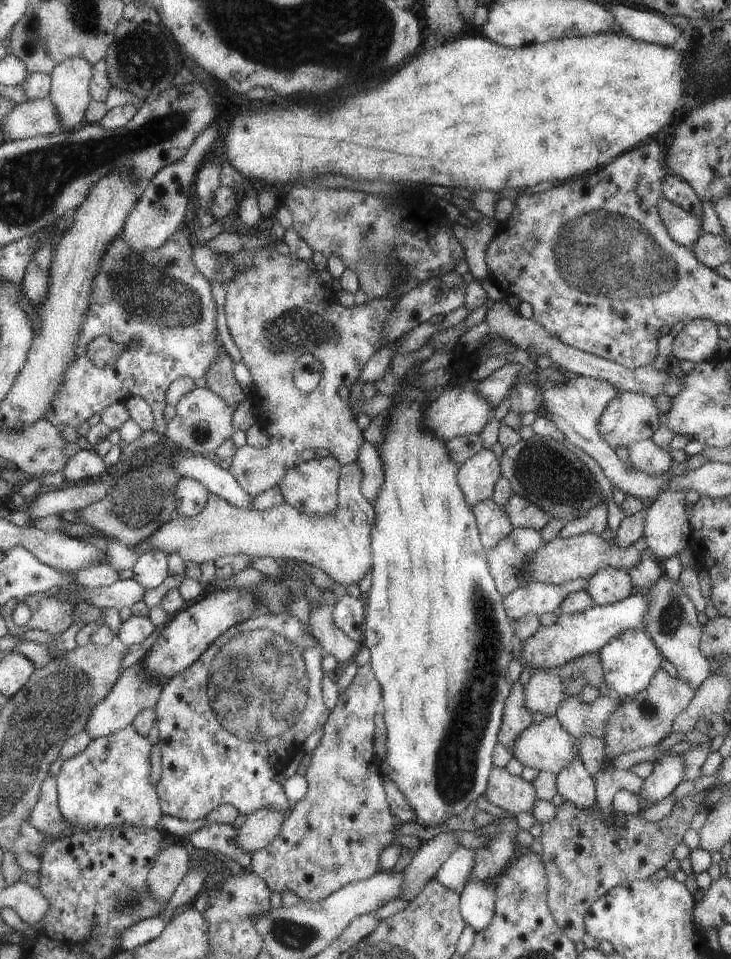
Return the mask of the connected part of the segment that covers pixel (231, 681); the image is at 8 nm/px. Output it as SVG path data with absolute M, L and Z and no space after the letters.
M261 611L243 623L228 628L223 635L213 643L203 655L186 671L180 672L175 678L167 680L163 685L158 703L155 705L156 723L159 727L158 746L162 751L162 778L157 784L159 800L163 804L164 815L176 817L182 821L196 821L211 815L222 805L234 806L239 814L250 815L260 808L278 810L285 815L292 809L288 796L284 792L283 778L288 772L288 766L304 752L304 744L308 744L308 736L322 728L331 719L332 708L328 708L328 700L324 700L324 648L316 640L312 632L308 632L308 624L302 624L288 612L272 614Z

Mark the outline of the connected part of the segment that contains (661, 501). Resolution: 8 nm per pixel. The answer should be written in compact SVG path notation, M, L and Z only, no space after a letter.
M666 490L661 492L656 500L645 508L643 538L647 546L654 552L653 557L660 561L670 559L680 554L686 548L690 548L690 534L692 530L688 518L686 518L685 492L682 490Z

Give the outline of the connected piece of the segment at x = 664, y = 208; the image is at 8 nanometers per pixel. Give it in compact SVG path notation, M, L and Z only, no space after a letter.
M669 199L659 204L660 213L667 224L668 233L676 243L692 248L703 234L701 218Z

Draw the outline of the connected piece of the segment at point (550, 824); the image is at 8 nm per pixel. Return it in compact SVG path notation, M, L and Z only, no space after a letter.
M701 794L686 796L676 801L672 813L659 822L647 822L639 815L623 813L610 813L608 816L602 816L602 812L598 812L596 805L582 810L569 800L565 800L563 804L556 807L556 816L545 824L541 824L542 836L539 839L543 845L543 851L540 854L547 868L548 902L551 912L567 937L571 937L576 942L584 940L587 934L585 916L592 904L600 899L600 896L604 896L612 888L626 881L650 879L654 872L658 872L668 864L668 860L673 858L672 852L683 842L683 835L690 829L692 818L699 812L709 812L710 809L704 808L700 800Z

